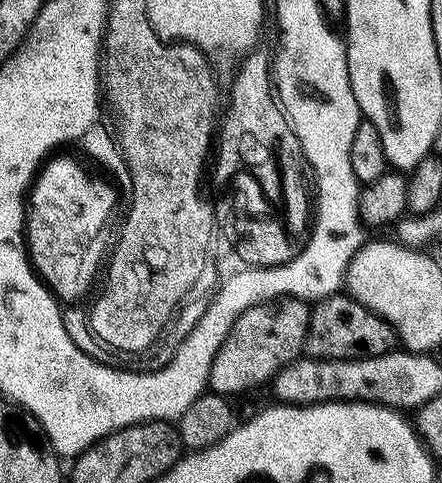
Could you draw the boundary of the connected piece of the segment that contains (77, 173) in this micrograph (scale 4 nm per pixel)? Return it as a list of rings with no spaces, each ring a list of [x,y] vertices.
[[[57,148],[50,152],[40,154],[36,158],[36,166],[32,166],[32,174],[28,174],[28,182],[24,182],[24,190],[20,190],[20,254],[24,254],[24,266],[28,266],[28,274],[32,274],[32,282],[48,294],[48,302],[56,306],[56,310],[91,310],[94,292],[103,287],[104,280],[109,277],[108,257],[111,256],[118,242],[123,237],[126,229],[126,216],[130,212],[130,187],[127,181],[116,182],[99,182],[98,179],[92,178],[100,170],[100,154],[96,150],[72,150],[76,148]]]

